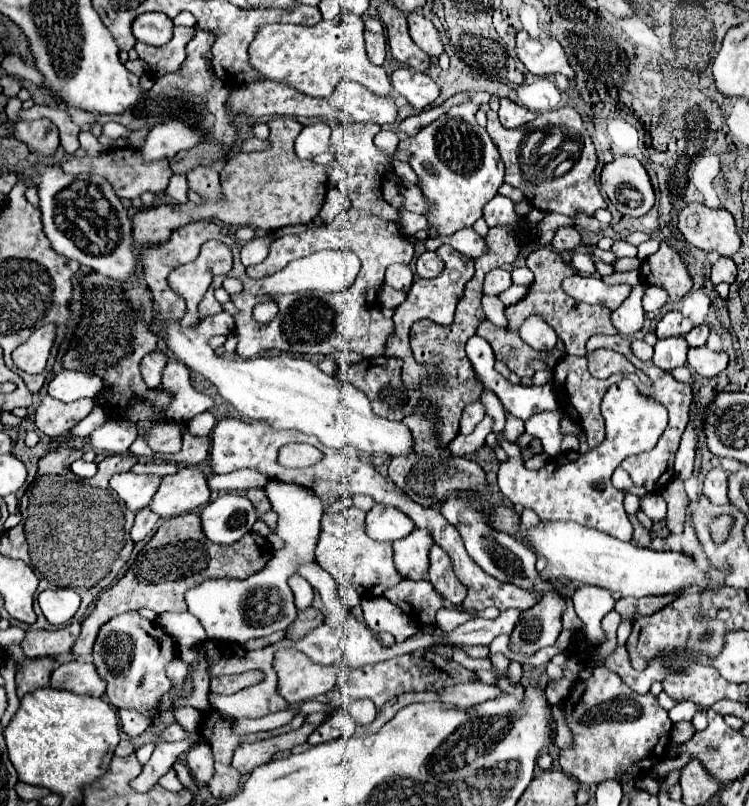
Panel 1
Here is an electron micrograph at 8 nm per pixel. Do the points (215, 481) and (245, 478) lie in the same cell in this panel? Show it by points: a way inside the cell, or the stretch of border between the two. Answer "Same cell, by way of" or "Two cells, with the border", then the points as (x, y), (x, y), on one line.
Same cell, by way of (230, 482)

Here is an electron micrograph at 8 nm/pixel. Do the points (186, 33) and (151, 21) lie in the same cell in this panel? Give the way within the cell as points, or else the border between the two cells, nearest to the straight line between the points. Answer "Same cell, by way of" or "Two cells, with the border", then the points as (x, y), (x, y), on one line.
Two cells, with the border (135, 41), (155, 47), (163, 46), (172, 38), (173, 27), (175, 26)

